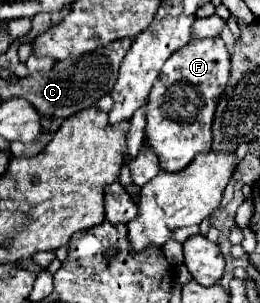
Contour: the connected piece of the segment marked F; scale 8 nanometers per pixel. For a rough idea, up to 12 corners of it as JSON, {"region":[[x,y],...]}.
{"region":[[222,38],[190,40],[146,98],[164,172],[212,148],[230,76]]}

